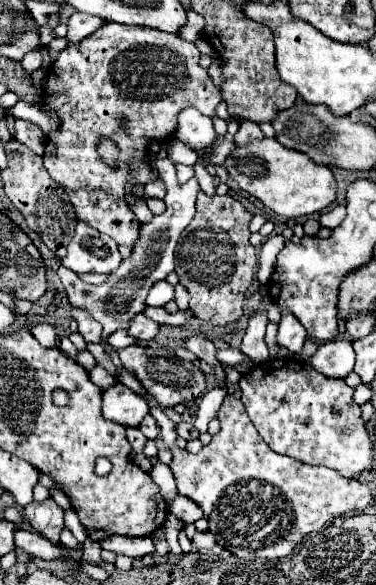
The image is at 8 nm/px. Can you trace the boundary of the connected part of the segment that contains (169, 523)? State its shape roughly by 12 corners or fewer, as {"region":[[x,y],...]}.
{"region":[[175,514],[165,518],[161,530],[167,536],[170,552],[181,554],[178,536],[183,520]]}

